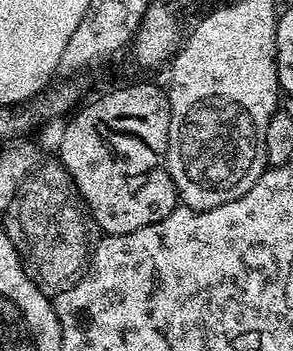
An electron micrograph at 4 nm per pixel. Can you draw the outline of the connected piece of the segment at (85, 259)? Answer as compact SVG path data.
M58 160L45 162L22 183L16 199L16 211L18 210L18 226L30 245L28 266L34 283L38 285L40 292L54 296L72 288L82 279L94 257L94 248L100 241L100 231L70 173Z

